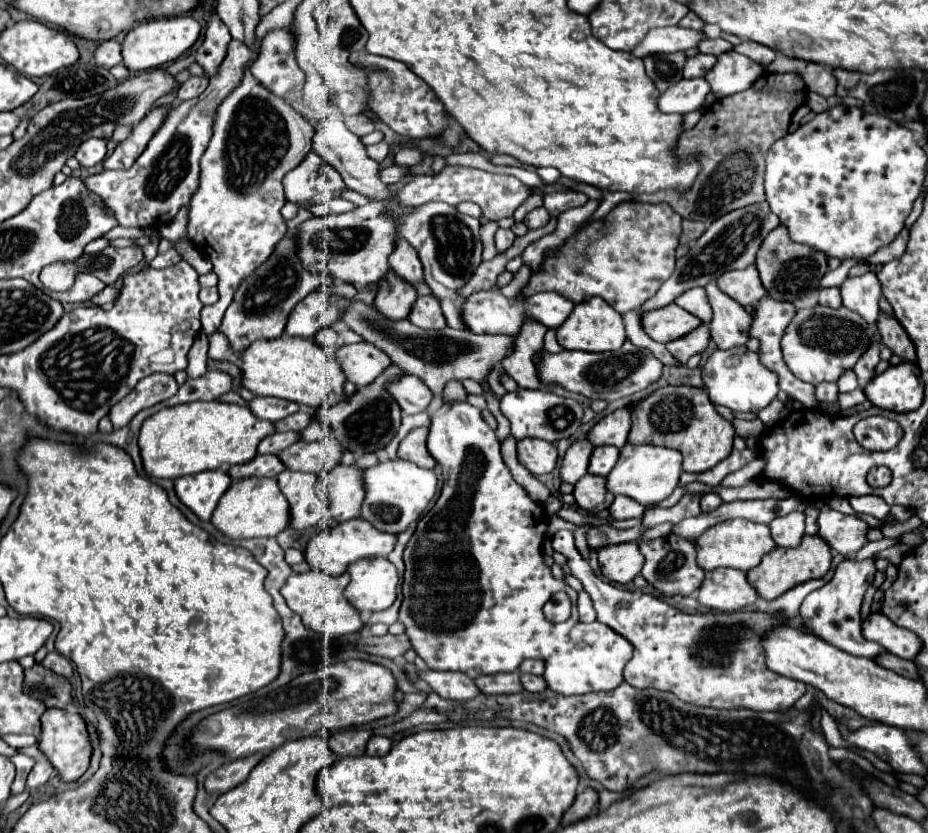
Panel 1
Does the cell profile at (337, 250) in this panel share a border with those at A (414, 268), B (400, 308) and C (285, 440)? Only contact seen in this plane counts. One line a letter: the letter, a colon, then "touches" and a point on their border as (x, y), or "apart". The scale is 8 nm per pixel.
A: touches (391, 254)
B: touches (384, 279)
C: apart

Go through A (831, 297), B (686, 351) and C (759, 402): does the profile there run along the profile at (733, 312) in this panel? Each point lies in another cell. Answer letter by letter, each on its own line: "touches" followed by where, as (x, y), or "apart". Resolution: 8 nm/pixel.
A: apart
B: touches (709, 331)
C: touches (731, 347)

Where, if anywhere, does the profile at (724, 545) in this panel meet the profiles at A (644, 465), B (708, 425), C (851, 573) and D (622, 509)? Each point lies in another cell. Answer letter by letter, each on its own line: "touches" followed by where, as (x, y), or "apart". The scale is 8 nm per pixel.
A: apart
B: apart
C: apart
D: apart

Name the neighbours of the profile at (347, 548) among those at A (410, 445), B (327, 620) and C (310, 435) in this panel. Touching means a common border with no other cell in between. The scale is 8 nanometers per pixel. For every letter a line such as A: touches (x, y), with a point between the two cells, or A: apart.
A: apart
B: touches (332, 575)
C: apart

